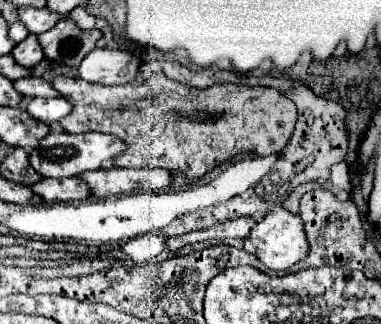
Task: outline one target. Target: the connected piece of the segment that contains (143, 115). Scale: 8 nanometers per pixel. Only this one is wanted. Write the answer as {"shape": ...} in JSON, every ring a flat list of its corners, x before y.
{"shape":[[163,73,143,83,133,81,117,87,95,85,63,75,55,77,51,85,73,105,73,111,59,121,63,131,113,133,125,141,127,149,115,157,115,167,161,167,169,173,181,173,191,181,201,179,209,169,239,153,281,153,297,121,295,103,271,87,229,83,207,89,173,89,169,85,181,83,167,79]]}

